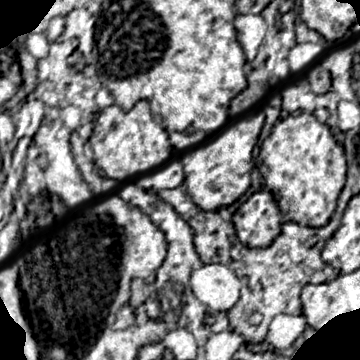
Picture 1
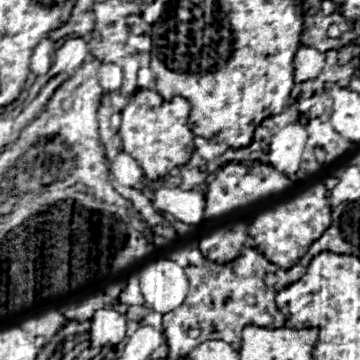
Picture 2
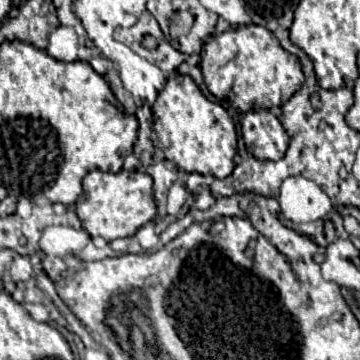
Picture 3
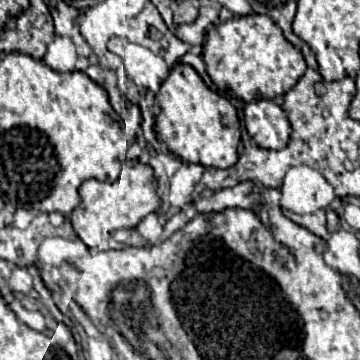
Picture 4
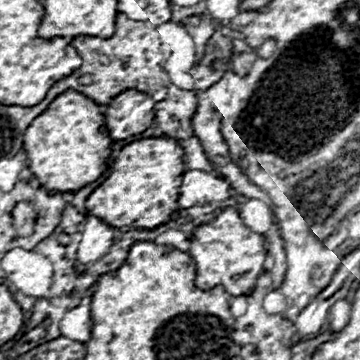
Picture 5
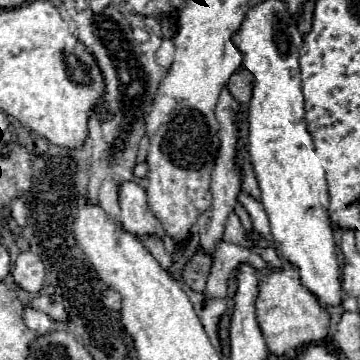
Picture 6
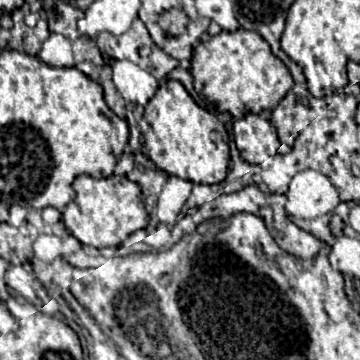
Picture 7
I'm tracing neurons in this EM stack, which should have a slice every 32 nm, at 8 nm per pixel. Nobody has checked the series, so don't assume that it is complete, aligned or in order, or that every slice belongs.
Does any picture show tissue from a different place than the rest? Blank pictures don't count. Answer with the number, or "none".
6

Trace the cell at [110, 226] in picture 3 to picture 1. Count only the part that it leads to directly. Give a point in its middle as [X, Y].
[134, 147]

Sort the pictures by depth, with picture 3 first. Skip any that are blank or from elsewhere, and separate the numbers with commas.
3, 4, 7, 2, 5, 1

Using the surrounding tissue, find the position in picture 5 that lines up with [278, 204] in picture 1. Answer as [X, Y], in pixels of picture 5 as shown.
[104, 122]

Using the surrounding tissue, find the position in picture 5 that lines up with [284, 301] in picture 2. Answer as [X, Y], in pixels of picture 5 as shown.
[72, 60]

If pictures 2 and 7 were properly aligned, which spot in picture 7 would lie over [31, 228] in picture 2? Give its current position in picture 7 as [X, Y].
[204, 334]

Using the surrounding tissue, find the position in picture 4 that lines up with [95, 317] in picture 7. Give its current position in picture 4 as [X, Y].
[89, 313]

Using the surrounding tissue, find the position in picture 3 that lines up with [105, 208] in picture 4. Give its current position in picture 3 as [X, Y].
[108, 198]

